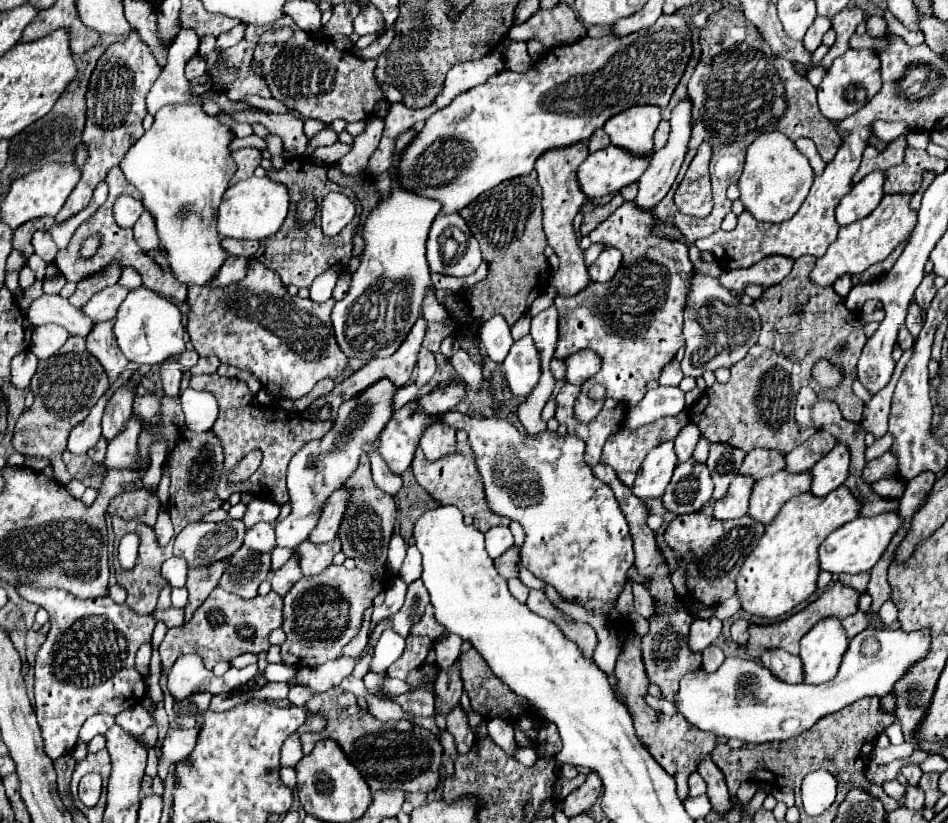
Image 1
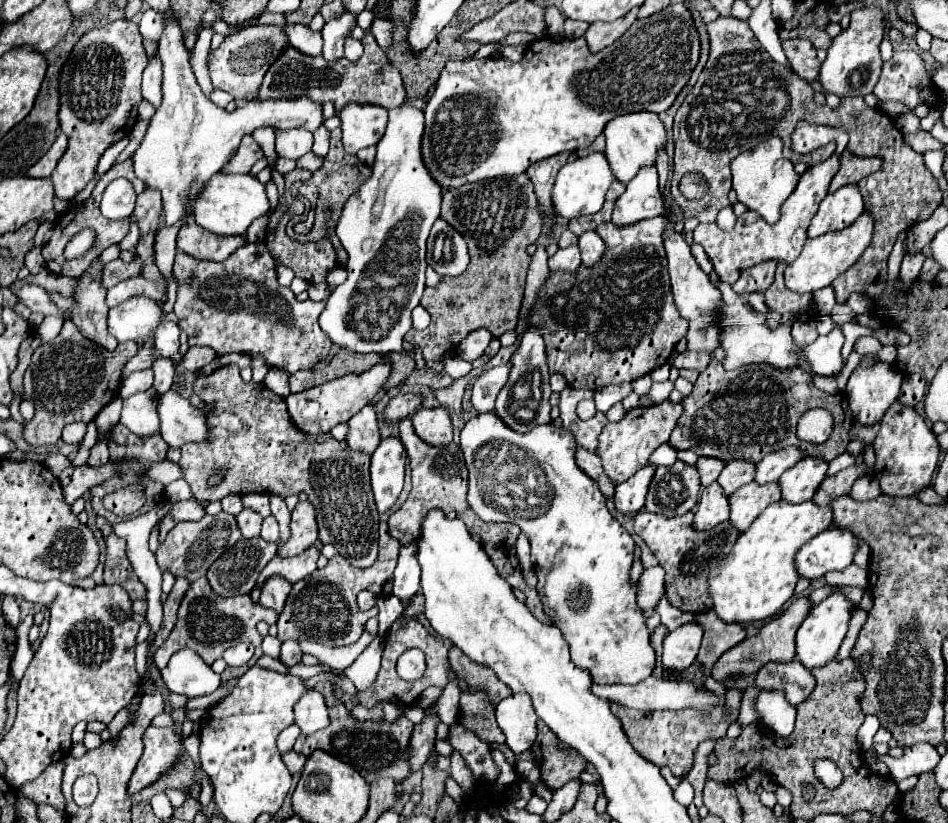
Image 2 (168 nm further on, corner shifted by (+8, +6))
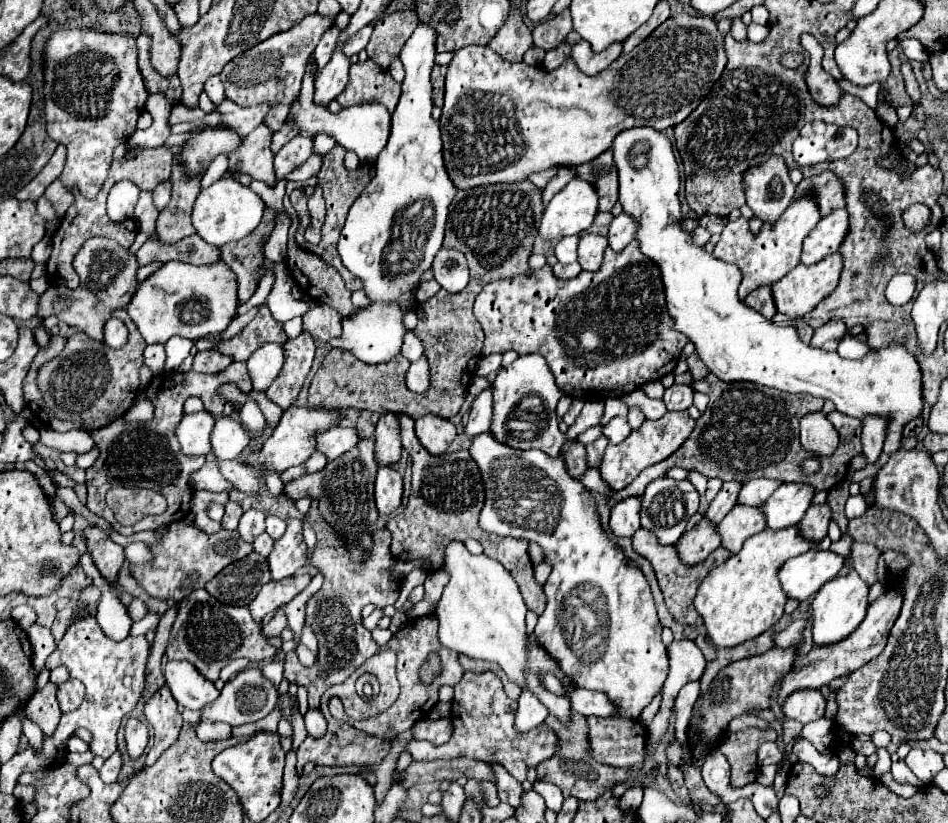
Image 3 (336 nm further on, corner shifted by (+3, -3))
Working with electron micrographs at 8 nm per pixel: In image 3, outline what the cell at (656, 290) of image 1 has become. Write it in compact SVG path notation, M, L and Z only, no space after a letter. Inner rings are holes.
M631 241L619 253L607 247L603 265L593 275L577 275L575 279L563 281L553 275L551 265L545 265L539 271L533 271L529 277L517 275L513 279L493 281L477 295L473 313L485 331L481 355L505 353L509 349L517 351L519 355L545 355L557 387L565 395L583 401L605 401L607 397L621 397L649 381L665 377L675 369L681 349L689 343L687 335L673 331L671 317L667 317L659 267L649 257L639 253L639 241Z

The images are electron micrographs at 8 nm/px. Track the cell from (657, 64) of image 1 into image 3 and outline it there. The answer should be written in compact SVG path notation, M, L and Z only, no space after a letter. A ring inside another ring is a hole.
M671 15L665 23L661 23L645 41L641 41L631 53L621 55L617 61L613 61L605 71L601 71L595 77L589 77L585 73L579 71L579 67L575 65L575 61L569 57L565 59L557 69L547 71L543 67L529 67L527 63L511 63L505 61L501 55L497 55L495 51L491 51L489 47L479 47L479 45L469 45L463 49L457 49L449 69L447 69L447 77L445 77L445 105L443 105L443 115L439 119L441 125L441 139L443 139L443 161L445 161L445 169L449 179L453 181L453 185L459 191L467 191L479 185L493 185L493 183L519 183L525 181L531 173L539 173L543 169L549 167L577 167L583 165L591 159L595 159L597 155L601 155L605 149L611 147L613 139L617 133L631 129L631 127L653 127L657 131L663 131L671 125L679 125L683 119L689 117L689 113L701 103L701 99L709 93L709 89L715 85L715 81L721 77L721 71L725 67L725 51L723 51L723 35L717 31L717 25L711 17L703 17L703 15Z

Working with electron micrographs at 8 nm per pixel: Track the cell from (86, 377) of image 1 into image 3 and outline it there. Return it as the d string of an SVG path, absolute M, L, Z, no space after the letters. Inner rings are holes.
M125 309L113 313L129 327L129 341L121 349L111 349L99 341L89 339L85 333L75 333L67 339L65 349L55 359L41 365L37 373L37 387L43 395L45 407L63 421L79 423L87 431L103 429L111 421L123 417L131 407L139 389L139 367L143 363L145 341L139 335L135 323L127 317Z

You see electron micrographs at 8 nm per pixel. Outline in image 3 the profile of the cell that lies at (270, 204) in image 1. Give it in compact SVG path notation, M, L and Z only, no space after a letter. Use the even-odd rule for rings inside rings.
M225 175L217 183L213 183L211 187L207 187L199 193L191 217L193 217L193 227L195 227L197 235L201 239L205 239L207 243L221 247L225 243L239 241L239 239L247 237L249 233L253 233L253 229L257 229L257 225L261 223L263 213L265 213L263 199L257 193L253 193L249 187L241 185L233 177Z

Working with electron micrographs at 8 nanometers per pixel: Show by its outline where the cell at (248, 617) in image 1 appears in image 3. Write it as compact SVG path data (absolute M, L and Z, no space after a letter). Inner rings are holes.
M195 589L179 605L179 613L171 629L165 655L169 661L185 659L193 663L209 681L215 683L219 679L219 671L229 661L239 657L247 657L249 661L271 659L275 657L275 649L261 635L261 625L255 623L247 605L243 607L223 605L215 597L211 597L207 589Z

